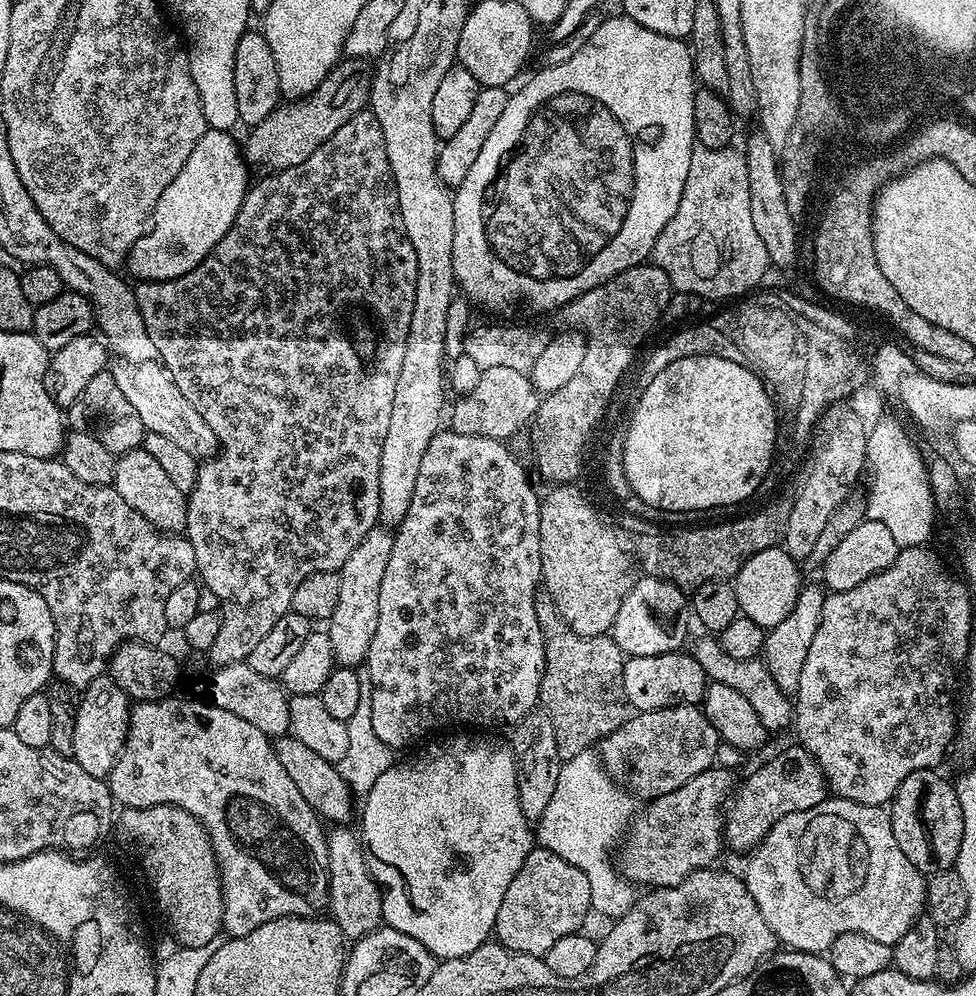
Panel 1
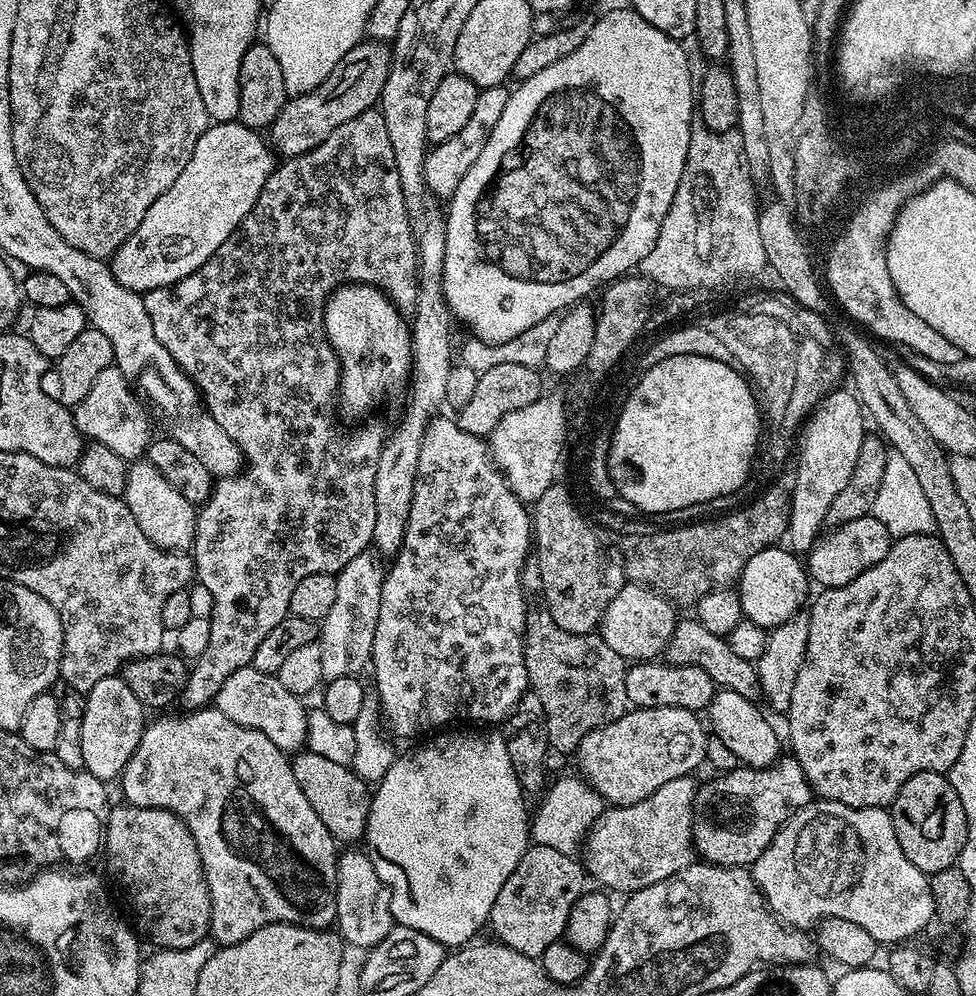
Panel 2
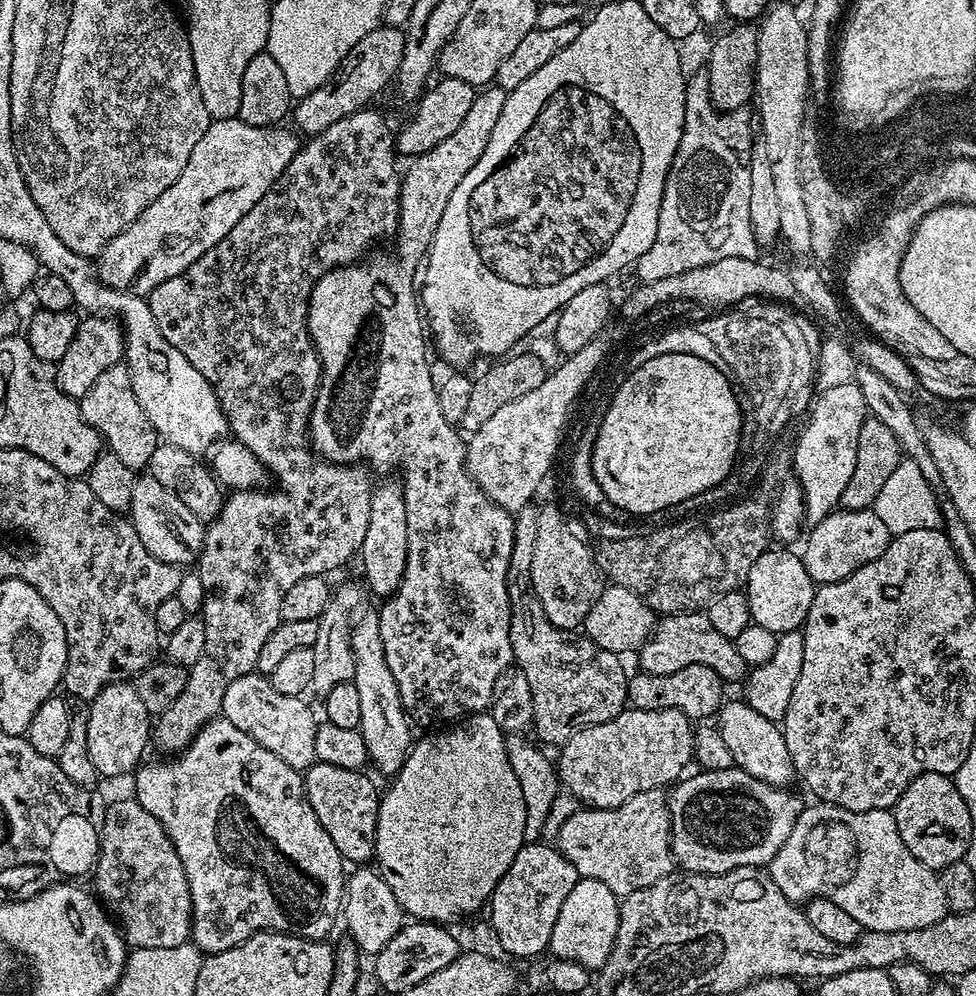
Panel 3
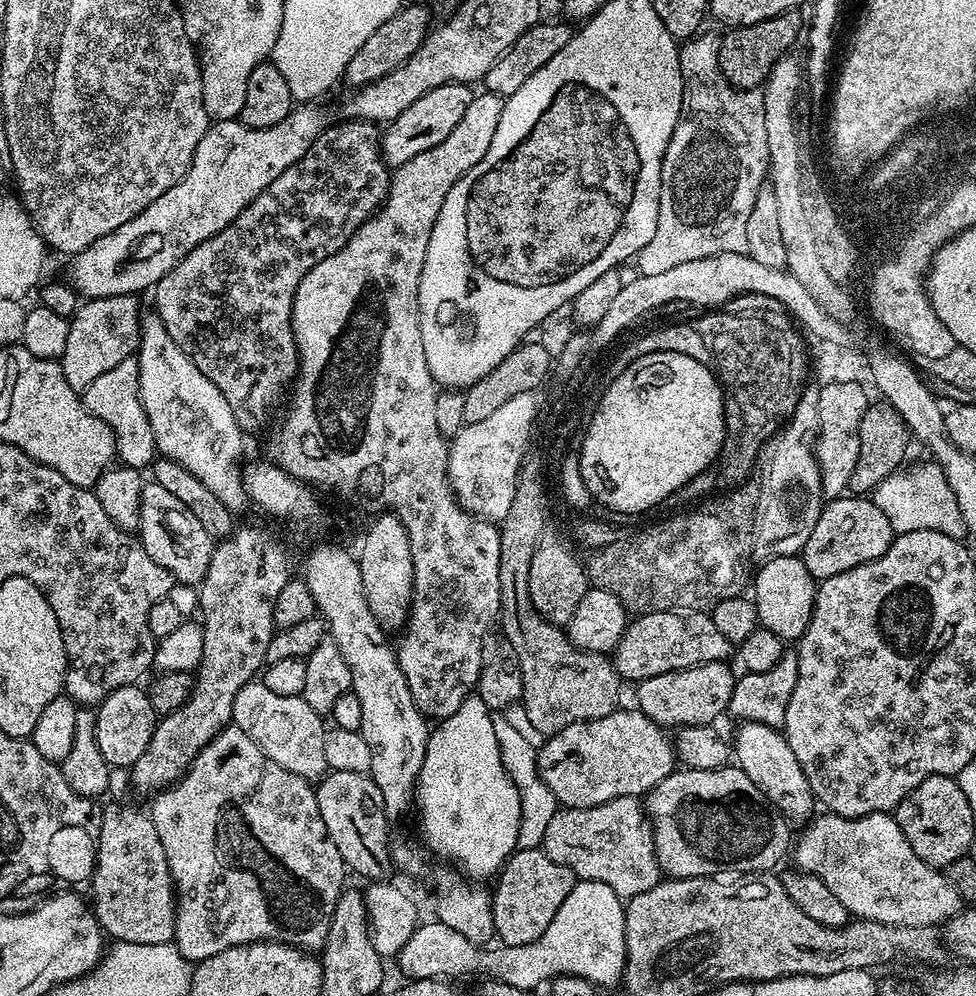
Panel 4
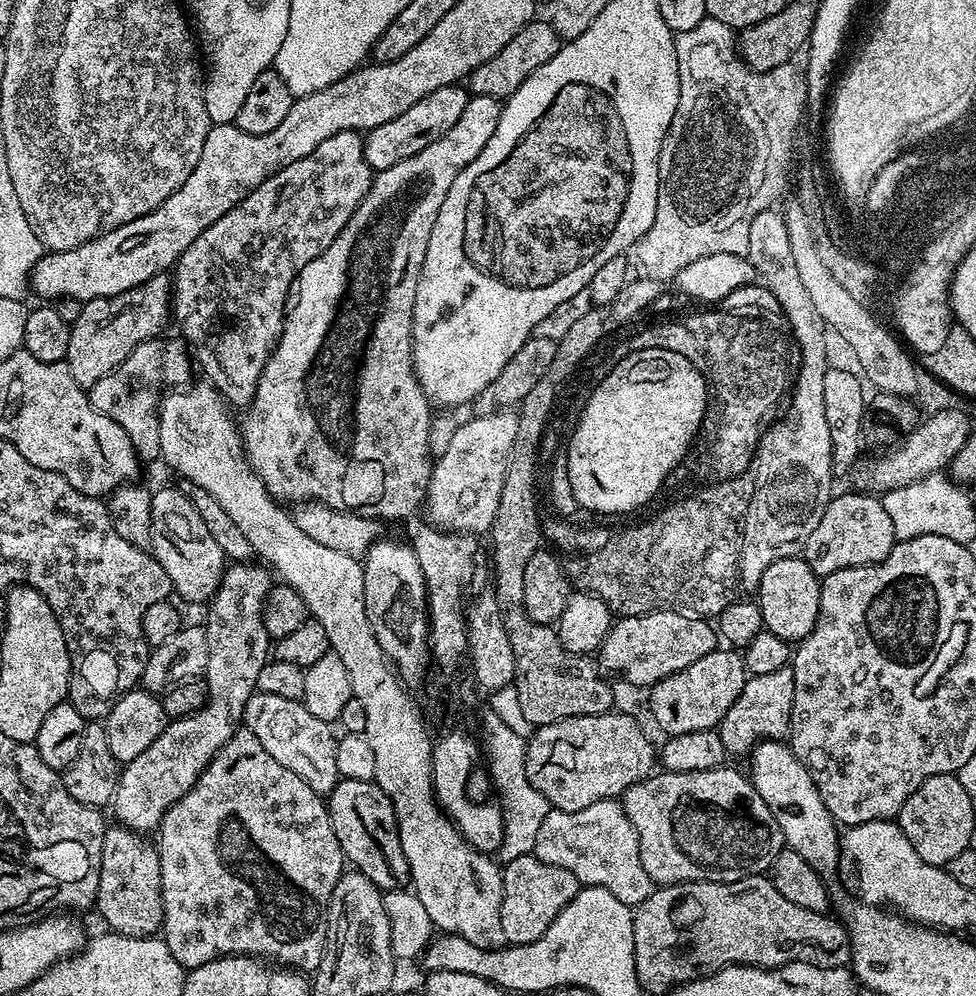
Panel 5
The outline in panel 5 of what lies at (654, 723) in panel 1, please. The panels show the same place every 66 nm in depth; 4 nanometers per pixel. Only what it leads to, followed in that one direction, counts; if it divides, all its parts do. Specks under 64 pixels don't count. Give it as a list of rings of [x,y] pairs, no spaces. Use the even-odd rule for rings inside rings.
[[[619,710],[603,712],[597,716],[562,718],[558,722],[541,724],[527,737],[525,750],[526,778],[530,786],[538,794],[544,795],[552,808],[567,812],[586,810],[586,806],[594,806],[594,802],[623,797],[627,788],[653,775],[652,763],[655,765],[657,760],[657,749],[654,744],[652,748],[647,734],[640,729],[639,722]]]

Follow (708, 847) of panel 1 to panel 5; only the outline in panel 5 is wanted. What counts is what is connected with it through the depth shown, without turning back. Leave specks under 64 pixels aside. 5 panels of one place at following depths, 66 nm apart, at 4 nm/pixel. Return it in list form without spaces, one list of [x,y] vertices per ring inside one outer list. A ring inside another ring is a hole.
[[[619,799],[594,802],[594,806],[586,806],[586,810],[574,810],[573,812],[552,808],[538,829],[534,854],[542,862],[550,862],[550,866],[562,866],[562,870],[570,870],[570,874],[574,874],[574,878],[578,878],[581,885],[610,890],[610,894],[614,894],[618,902],[626,902],[629,906],[646,902],[646,898],[650,898],[654,890],[650,874],[646,874],[642,866],[638,834]]]

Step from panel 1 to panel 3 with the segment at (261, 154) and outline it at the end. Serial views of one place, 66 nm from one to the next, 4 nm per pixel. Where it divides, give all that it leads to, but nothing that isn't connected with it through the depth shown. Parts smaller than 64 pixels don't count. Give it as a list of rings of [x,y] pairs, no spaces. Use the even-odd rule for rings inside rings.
[[[381,26],[370,30],[366,38],[358,38],[332,77],[295,101],[290,112],[291,119],[296,119],[295,127],[311,138],[326,130],[326,126],[334,126],[334,122],[342,122],[342,118],[369,107],[372,99],[395,81],[398,66],[402,66],[403,50],[404,33],[396,26]]]

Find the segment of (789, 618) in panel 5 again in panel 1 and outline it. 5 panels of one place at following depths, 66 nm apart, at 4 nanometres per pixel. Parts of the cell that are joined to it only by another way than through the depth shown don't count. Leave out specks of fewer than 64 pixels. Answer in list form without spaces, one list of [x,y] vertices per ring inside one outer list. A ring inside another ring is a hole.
[[[783,547],[767,548],[754,554],[734,577],[741,613],[750,618],[750,622],[758,622],[758,626],[765,630],[778,626],[778,622],[782,622],[782,618],[786,618],[786,614],[794,610],[794,602],[798,602],[802,587],[800,574],[802,575],[801,565]]]

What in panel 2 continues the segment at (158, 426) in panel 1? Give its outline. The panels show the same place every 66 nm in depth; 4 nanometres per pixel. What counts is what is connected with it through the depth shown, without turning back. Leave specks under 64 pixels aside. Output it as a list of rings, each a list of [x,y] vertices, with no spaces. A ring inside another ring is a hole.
[[[151,366],[145,367],[140,373],[138,383],[143,399],[153,409],[156,407],[166,419],[172,420],[168,424],[167,435],[182,446],[186,446],[186,450],[190,450],[190,454],[194,454],[194,458],[198,458],[198,462],[202,462],[202,466],[210,470],[212,477],[235,476],[239,472],[244,464],[240,448],[234,442],[234,438],[230,438],[230,434],[226,434],[226,430],[222,430],[222,426],[218,426],[218,422],[214,422],[214,418],[208,415],[207,411],[199,410],[200,412],[192,412],[189,416],[180,417],[180,407],[182,407],[180,397],[170,390],[170,386],[166,386],[166,382]]]

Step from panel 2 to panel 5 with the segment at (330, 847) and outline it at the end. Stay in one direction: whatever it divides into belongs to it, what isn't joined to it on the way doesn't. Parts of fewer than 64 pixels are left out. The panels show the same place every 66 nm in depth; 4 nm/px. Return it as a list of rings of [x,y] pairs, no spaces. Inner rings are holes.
[[[243,726],[236,729],[230,742],[226,742],[226,746],[222,746],[222,750],[218,750],[218,754],[214,754],[212,761],[204,767],[204,772],[196,780],[195,786],[181,800],[176,800],[164,811],[158,835],[161,901],[164,903],[162,938],[166,946],[170,946],[170,954],[178,958],[183,968],[191,970],[223,956],[255,956],[265,962],[275,962],[277,965],[299,970],[304,974],[315,973],[324,953],[324,939],[328,937],[328,903],[334,894],[338,878],[346,871],[345,857],[338,839],[334,836],[325,797],[310,790],[310,786],[306,786],[306,782],[302,782],[302,778],[298,778],[294,770],[270,758],[270,754],[266,754],[266,746],[262,746],[262,742],[254,738],[251,730]]]

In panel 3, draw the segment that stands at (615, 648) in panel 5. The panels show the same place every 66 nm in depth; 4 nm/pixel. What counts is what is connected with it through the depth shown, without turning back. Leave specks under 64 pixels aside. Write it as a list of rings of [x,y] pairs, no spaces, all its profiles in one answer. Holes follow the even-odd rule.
[[[700,610],[665,615],[638,650],[639,656],[639,671],[649,672],[655,676],[674,674],[678,670],[686,670],[686,666],[710,666],[721,680],[740,682],[745,679],[749,671],[748,664],[742,662],[742,658],[738,655],[736,641],[718,634],[718,630],[710,626],[710,618],[707,614]]]

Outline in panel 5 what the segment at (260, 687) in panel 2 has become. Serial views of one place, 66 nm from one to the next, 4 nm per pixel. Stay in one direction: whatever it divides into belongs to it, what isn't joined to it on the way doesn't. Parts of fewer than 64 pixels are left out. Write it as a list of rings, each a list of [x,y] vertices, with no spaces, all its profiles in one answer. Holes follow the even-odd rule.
[[[258,690],[250,702],[246,702],[242,724],[251,730],[258,742],[262,742],[262,746],[266,746],[266,754],[270,754],[270,758],[294,770],[294,774],[298,774],[298,778],[302,778],[302,782],[306,782],[306,786],[310,786],[310,790],[319,796],[327,797],[341,779],[338,764],[334,762],[337,733],[329,721],[314,718],[303,702],[278,698],[278,694],[266,694]]]

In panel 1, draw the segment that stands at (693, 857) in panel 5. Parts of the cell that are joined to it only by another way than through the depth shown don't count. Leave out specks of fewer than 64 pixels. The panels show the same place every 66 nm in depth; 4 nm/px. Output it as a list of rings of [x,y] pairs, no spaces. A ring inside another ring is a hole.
[[[792,742],[785,752],[765,762],[748,776],[744,785],[731,793],[722,812],[722,840],[736,852],[751,853],[766,838],[766,834],[786,814],[810,810],[829,799],[828,784],[818,762],[799,743]]]

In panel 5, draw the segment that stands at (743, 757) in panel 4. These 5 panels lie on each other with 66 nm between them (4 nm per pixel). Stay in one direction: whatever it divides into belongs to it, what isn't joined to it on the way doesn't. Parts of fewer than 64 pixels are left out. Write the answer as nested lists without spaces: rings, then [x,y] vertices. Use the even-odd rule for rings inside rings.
[[[763,740],[752,749],[751,760],[750,779],[758,794],[762,794],[762,802],[770,806],[770,814],[774,814],[774,822],[778,822],[782,830],[785,845],[802,854],[815,872],[829,874],[834,871],[836,863],[842,860],[841,833],[806,766],[798,762],[787,743],[779,740]]]

